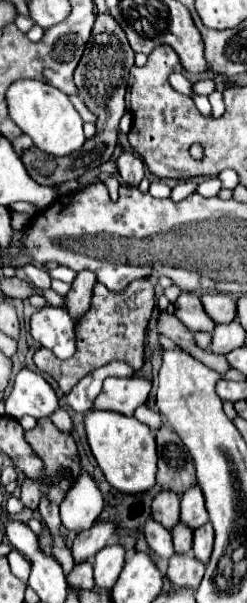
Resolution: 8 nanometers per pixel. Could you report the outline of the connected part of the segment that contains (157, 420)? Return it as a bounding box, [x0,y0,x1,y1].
[134,404,162,432]

